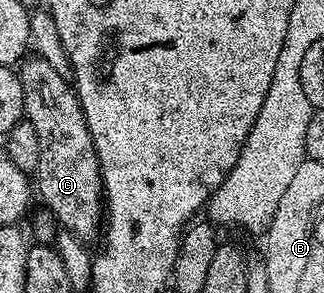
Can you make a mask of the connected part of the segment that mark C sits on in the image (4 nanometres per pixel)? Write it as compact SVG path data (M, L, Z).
M38 54L28 57L20 65L19 75L25 99L25 116L39 130L39 162L35 173L35 192L46 209L52 212L54 220L62 229L71 231L84 242L99 236L103 228L103 189L101 187L101 167L95 154L91 134L87 130L87 118L81 109L75 88L70 81L59 76L58 71Z

